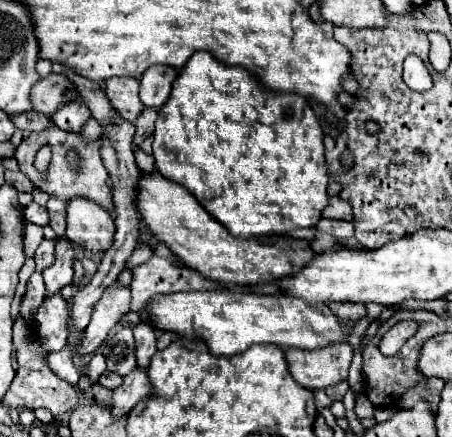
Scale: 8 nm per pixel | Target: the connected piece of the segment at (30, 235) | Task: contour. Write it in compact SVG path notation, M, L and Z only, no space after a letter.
M27 224L27 234L25 234L25 252L35 252L37 246L43 240L43 228L35 224Z

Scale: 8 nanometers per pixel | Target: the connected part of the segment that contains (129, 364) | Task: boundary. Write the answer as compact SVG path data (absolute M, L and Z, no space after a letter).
M121 328L115 336L111 336L101 348L107 370L119 376L127 376L135 368L135 340L131 328Z

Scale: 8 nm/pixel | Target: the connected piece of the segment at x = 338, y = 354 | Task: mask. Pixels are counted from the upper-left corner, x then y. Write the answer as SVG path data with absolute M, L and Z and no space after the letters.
M333 342L333 346L317 350L283 348L287 366L297 384L313 390L327 388L347 380L347 370L353 358L349 342Z

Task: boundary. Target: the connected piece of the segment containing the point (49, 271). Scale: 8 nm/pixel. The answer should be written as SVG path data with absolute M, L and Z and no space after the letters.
M67 238L57 240L57 250L55 250L55 264L43 270L43 280L45 280L45 298L53 296L59 292L59 288L71 284L73 280L73 246Z

